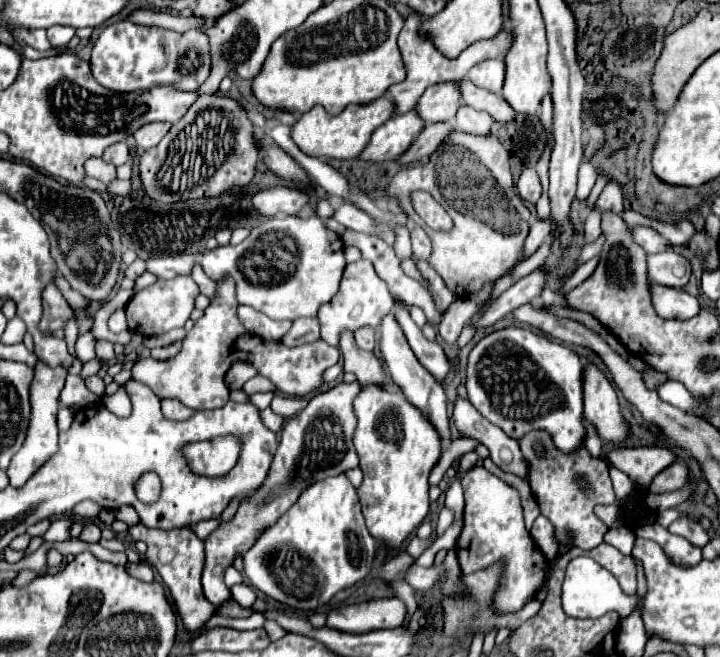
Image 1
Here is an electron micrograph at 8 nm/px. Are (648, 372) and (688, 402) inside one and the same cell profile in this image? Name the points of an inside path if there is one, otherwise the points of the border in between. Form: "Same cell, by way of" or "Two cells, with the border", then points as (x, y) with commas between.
Two cells, with the border (657, 392), (660, 386), (663, 386), (665, 383), (667, 383), (668, 380), (670, 380)

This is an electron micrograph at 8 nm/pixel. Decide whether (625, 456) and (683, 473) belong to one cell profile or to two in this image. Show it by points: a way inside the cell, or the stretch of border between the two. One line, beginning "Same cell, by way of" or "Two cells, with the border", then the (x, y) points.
Two cells, with the border (645, 489), (651, 484), (653, 477), (659, 471), (663, 471), (665, 467), (668, 467), (678, 458)

